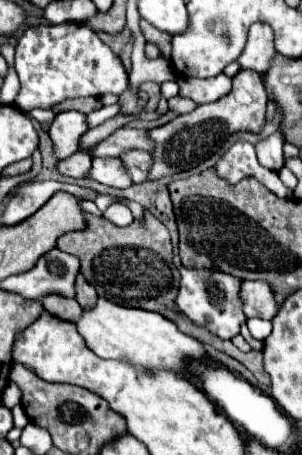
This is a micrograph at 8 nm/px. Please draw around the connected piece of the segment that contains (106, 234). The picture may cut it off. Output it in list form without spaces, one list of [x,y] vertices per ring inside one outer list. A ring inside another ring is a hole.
[[[147,211],[147,227],[143,227],[139,221],[133,221],[127,227],[117,227],[105,217],[95,217],[91,213],[87,217],[87,229],[85,231],[73,231],[63,237],[59,237],[57,247],[65,253],[71,253],[79,257],[81,261],[81,271],[85,279],[95,287],[95,291],[119,305],[125,307],[139,307],[147,311],[155,311],[159,315],[165,315],[171,319],[179,331],[185,335],[191,335],[199,339],[201,343],[207,343],[215,347],[217,351],[223,351],[225,355],[237,359],[241,365],[245,365],[259,383],[269,383],[269,375],[263,369],[263,355],[261,351],[249,351],[243,353],[239,351],[231,341],[221,341],[217,335],[211,335],[205,327],[193,325],[181,311],[173,309],[175,307],[175,295],[179,289],[179,271],[173,265],[173,253],[171,253],[171,239],[169,231],[159,219],[155,219]]]

